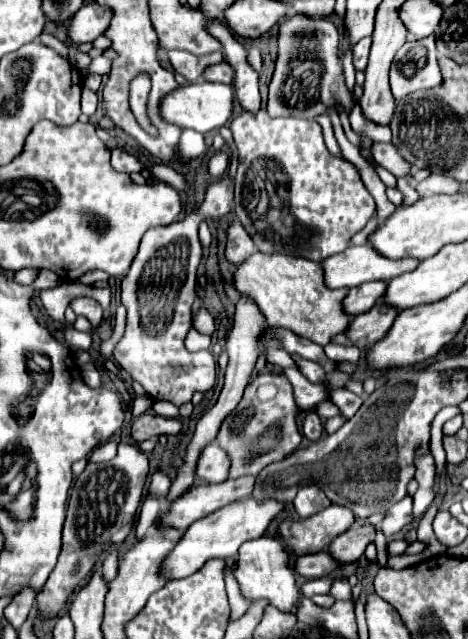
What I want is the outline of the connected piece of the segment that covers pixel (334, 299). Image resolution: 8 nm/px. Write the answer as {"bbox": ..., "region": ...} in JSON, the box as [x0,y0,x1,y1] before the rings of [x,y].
{"bbox":[234,251,352,345],"region":[[[256,251],[252,257],[248,257],[248,261],[244,261],[244,265],[236,267],[234,285],[240,295],[246,295],[260,305],[260,311],[270,327],[290,329],[318,345],[328,345],[336,335],[344,333],[352,319],[352,315],[344,313],[342,307],[348,289],[326,287],[322,267],[304,257],[284,253],[266,255]]]}

